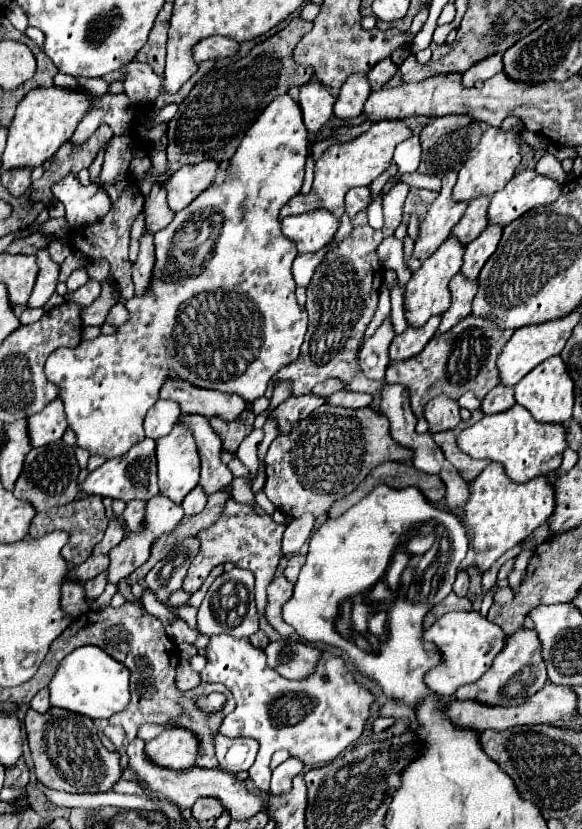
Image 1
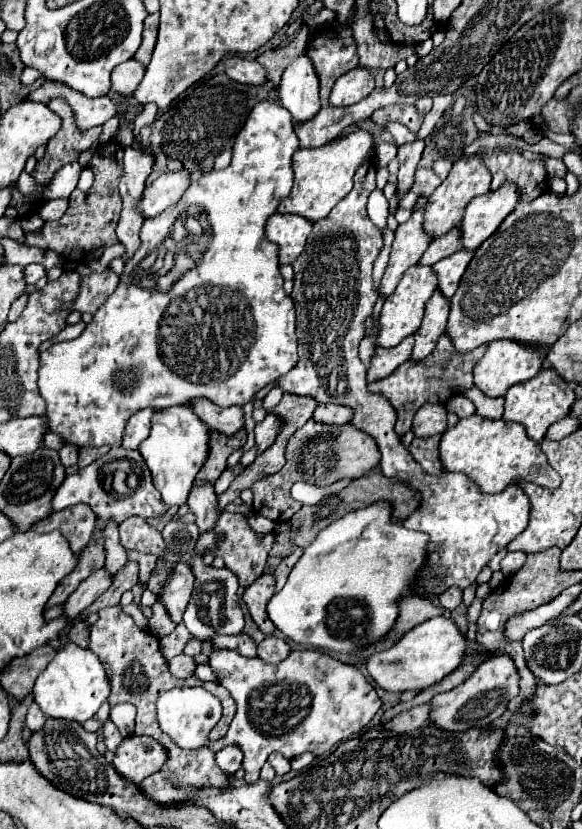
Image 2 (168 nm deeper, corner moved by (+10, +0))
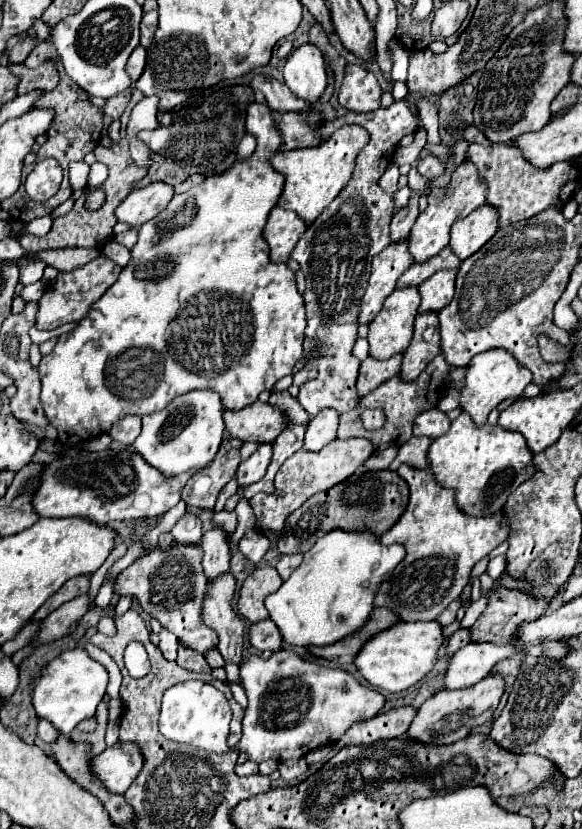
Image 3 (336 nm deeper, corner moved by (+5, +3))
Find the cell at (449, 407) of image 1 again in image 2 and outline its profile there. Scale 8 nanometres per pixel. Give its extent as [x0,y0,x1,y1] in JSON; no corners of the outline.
[413,404,447,436]

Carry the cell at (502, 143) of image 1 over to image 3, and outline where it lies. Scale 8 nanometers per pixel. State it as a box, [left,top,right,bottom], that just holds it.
[408,161,486,263]

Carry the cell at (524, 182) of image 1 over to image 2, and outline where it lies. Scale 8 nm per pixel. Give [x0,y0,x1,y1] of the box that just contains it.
[461,184,521,248]

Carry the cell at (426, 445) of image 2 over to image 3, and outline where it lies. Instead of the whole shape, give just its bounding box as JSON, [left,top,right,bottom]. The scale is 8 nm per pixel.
[390,437,432,471]

